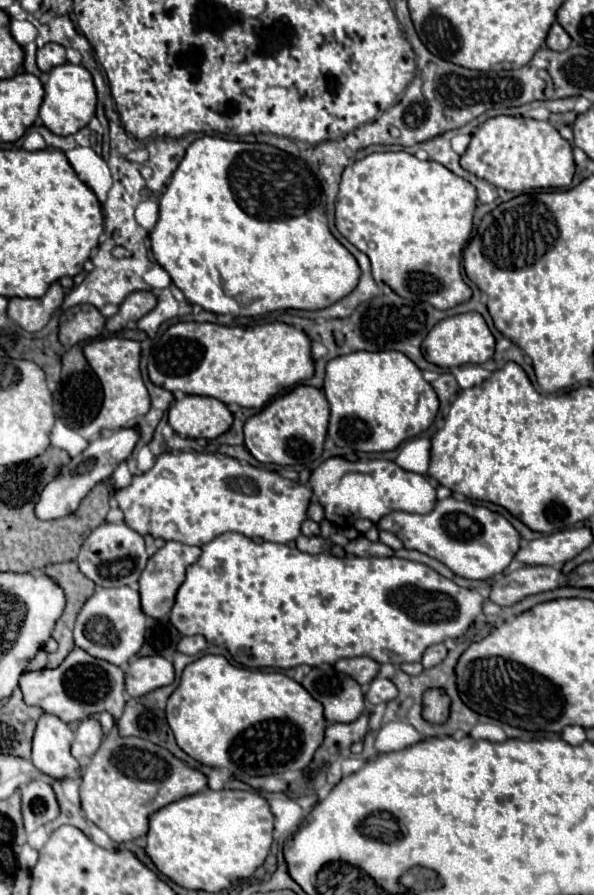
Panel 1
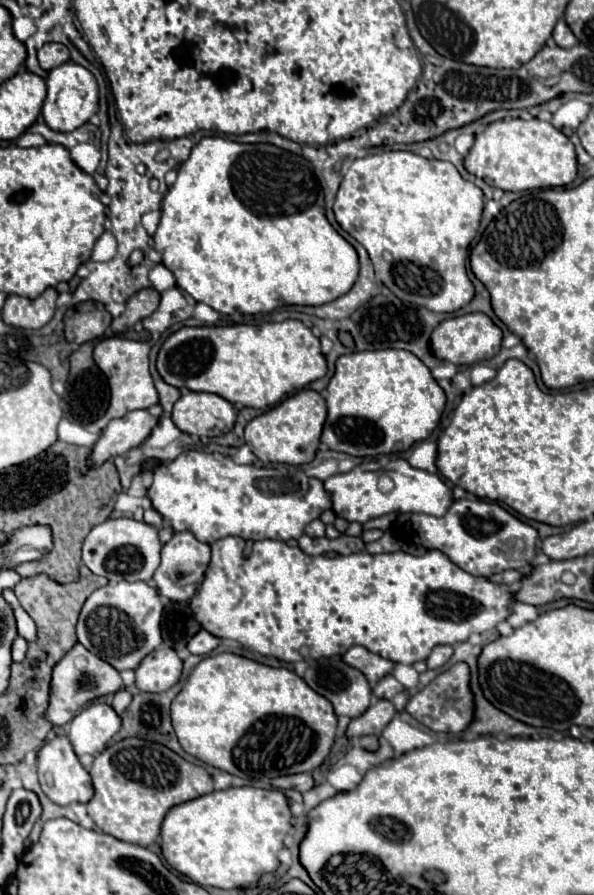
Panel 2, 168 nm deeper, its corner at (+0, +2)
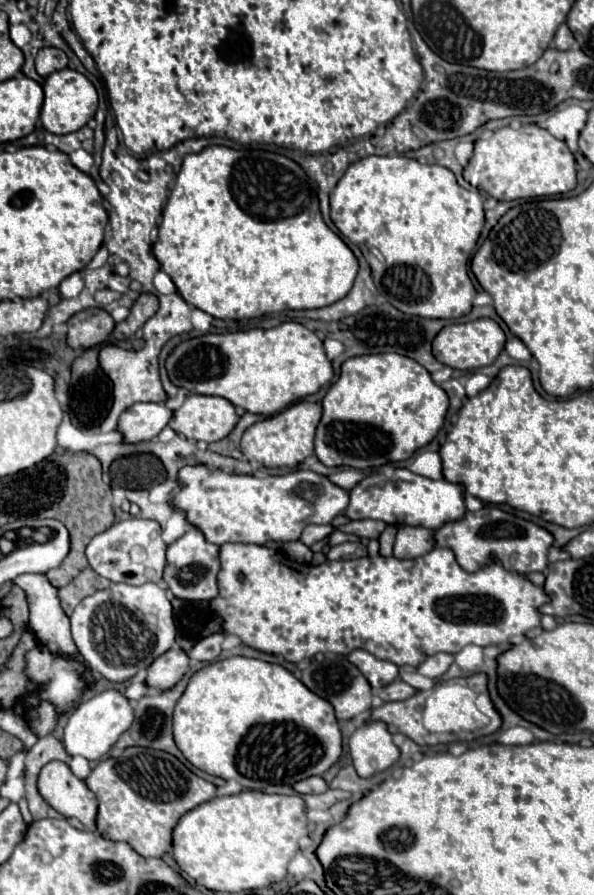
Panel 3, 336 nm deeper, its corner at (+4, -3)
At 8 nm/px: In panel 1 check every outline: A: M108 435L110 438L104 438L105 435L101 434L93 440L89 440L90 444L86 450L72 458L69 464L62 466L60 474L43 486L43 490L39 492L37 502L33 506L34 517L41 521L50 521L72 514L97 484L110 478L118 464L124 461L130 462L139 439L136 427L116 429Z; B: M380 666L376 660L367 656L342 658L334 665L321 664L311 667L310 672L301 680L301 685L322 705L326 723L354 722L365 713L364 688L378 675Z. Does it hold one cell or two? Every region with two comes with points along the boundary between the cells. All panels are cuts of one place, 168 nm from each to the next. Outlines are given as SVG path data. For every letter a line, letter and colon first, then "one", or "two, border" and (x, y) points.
A: one
B: two, border (333, 665), (337, 671), (349, 675), (363, 688)

